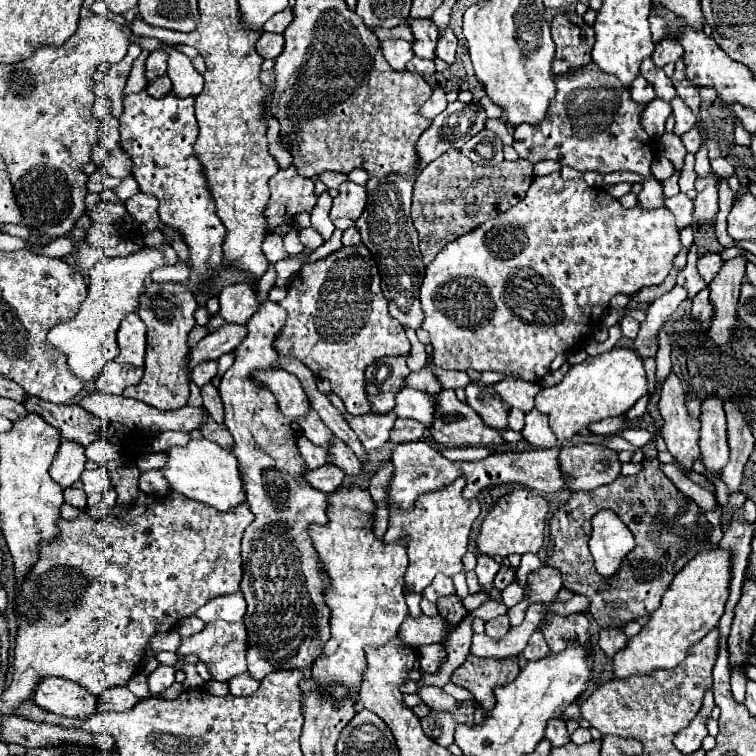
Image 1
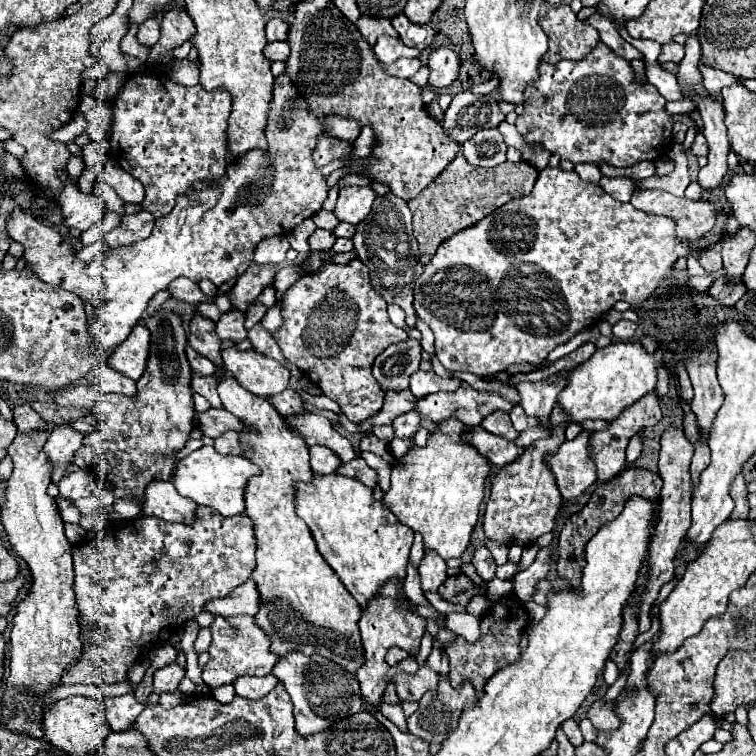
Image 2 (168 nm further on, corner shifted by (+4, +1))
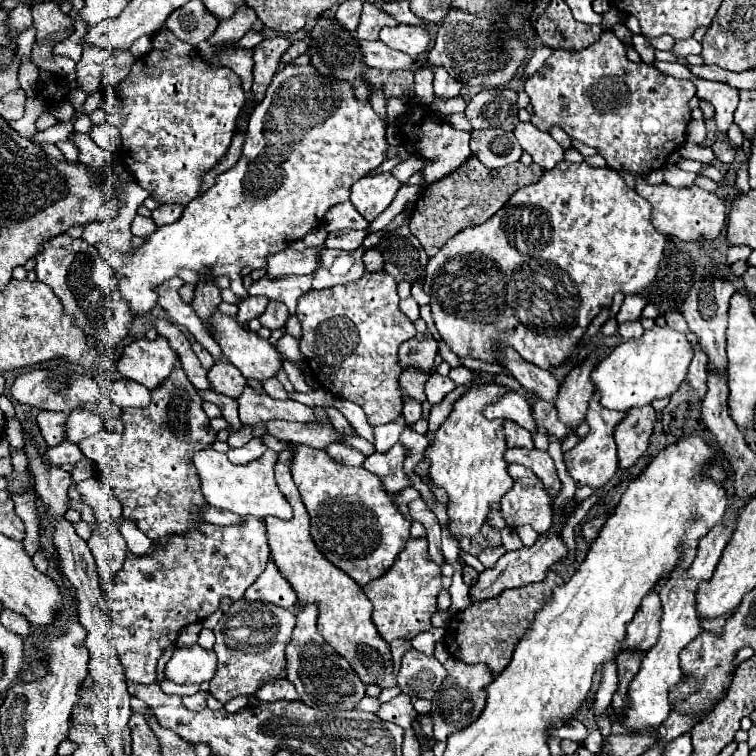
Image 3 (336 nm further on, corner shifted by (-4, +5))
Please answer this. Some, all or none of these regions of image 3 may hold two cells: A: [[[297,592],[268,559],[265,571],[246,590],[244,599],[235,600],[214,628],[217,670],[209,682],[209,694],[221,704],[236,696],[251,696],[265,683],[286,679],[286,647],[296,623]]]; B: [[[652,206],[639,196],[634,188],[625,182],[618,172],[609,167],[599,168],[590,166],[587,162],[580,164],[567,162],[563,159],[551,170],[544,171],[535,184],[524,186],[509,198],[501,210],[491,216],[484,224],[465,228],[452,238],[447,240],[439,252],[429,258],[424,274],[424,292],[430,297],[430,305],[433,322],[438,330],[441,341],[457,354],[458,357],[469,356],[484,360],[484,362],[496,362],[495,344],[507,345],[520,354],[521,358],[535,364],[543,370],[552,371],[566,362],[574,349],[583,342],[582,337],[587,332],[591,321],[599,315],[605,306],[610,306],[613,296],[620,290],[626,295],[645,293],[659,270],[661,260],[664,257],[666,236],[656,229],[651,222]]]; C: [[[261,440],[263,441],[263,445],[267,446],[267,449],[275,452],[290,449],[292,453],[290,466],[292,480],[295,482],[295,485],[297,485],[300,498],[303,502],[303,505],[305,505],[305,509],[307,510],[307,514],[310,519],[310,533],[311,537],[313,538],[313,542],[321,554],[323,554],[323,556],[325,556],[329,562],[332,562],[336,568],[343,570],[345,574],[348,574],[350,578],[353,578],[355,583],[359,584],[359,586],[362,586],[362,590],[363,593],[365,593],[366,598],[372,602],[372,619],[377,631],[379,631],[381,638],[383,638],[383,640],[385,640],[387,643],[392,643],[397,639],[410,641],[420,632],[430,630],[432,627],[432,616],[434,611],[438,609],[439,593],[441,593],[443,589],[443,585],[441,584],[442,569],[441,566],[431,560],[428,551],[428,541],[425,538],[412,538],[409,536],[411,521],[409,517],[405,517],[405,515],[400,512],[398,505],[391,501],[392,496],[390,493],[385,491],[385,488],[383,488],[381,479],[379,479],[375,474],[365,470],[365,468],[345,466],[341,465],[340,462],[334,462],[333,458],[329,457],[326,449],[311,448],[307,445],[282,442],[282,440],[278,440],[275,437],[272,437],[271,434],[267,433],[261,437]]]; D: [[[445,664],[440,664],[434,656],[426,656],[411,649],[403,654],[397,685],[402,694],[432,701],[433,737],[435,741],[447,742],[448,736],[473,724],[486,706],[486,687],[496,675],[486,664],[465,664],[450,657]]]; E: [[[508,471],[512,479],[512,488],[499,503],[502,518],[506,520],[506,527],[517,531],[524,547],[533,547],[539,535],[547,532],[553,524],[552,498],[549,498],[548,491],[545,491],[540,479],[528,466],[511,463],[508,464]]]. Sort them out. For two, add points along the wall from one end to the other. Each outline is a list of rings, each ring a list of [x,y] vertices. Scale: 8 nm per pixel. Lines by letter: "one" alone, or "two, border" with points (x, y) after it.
A: two, border (244, 599), (268, 601), (294, 610)
B: one
C: two, border (409, 536), (390, 566), (378, 578), (374, 577), (362, 586)
D: two, border (443, 664), (446, 675), (434, 692), (431, 700)
E: two, border (516, 530), (521, 525), (528, 524), (540, 534)

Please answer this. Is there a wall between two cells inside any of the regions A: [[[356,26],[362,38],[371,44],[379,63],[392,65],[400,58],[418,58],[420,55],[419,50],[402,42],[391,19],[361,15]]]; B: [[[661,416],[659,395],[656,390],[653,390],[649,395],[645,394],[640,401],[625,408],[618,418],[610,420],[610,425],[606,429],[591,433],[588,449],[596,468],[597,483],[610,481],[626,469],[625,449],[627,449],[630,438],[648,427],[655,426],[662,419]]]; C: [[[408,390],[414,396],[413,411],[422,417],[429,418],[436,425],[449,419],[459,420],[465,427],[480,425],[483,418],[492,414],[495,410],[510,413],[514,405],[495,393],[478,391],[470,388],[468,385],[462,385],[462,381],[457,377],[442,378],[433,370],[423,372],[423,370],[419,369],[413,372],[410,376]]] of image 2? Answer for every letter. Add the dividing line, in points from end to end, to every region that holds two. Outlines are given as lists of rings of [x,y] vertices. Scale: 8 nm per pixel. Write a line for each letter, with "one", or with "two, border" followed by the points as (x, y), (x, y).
A: two, border (398, 37), (384, 34), (372, 47)
B: one
C: two, border (462, 385), (452, 391), (439, 391), (414, 397)

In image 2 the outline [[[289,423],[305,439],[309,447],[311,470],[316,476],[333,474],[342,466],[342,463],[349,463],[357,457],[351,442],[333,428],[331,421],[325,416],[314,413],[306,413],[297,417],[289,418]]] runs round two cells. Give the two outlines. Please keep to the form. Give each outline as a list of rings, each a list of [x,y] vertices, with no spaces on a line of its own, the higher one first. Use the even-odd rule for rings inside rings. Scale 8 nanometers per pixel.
[[[306,413],[289,418],[289,423],[305,439],[308,447],[326,446],[335,453],[341,463],[349,463],[357,457],[351,442],[333,428],[325,416]]]
[[[326,446],[309,447],[311,470],[316,476],[333,474],[342,466],[341,460]]]

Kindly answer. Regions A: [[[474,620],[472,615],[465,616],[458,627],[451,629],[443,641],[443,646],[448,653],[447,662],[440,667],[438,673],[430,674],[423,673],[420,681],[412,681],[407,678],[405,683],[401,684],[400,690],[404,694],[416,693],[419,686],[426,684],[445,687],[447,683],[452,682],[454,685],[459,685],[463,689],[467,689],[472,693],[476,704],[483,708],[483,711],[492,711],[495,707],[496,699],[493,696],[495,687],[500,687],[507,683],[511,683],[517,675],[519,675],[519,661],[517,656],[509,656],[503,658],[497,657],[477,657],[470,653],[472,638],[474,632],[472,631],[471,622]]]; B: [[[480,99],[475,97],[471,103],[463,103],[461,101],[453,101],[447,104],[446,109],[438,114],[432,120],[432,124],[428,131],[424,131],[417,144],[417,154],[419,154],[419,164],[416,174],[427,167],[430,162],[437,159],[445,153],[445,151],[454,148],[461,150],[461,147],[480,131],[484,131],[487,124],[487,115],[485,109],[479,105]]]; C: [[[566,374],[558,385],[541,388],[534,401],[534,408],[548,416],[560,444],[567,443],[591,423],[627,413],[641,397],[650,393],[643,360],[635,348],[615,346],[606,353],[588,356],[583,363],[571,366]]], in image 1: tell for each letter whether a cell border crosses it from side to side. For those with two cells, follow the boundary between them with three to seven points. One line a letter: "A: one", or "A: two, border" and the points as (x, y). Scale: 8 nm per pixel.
A: two, border (469, 651), (464, 661), (450, 675), (450, 681)
B: one
C: one

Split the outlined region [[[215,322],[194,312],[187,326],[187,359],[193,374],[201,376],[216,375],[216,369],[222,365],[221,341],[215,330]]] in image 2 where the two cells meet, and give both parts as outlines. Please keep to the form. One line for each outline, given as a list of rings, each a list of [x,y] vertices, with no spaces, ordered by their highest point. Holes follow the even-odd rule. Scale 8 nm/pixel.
[[[194,312],[194,316],[187,326],[188,345],[197,353],[206,356],[215,363],[215,367],[222,365],[221,341],[215,330],[215,322],[204,318],[204,315]]]
[[[191,346],[186,347],[187,359],[193,374],[201,376],[216,375],[215,363],[204,355],[197,353]]]

